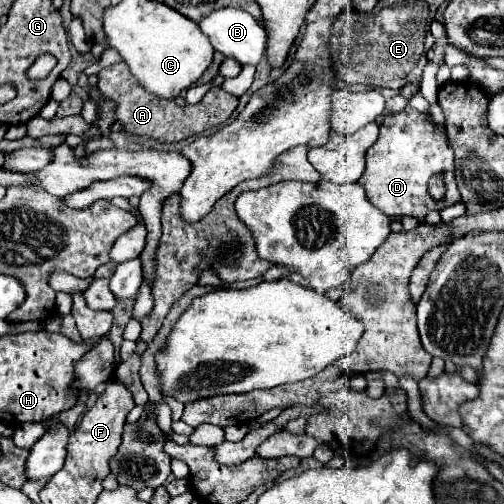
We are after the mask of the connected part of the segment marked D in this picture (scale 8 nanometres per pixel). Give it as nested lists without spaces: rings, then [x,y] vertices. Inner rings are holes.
[[[407,108],[391,118],[385,118],[379,130],[377,142],[367,150],[367,166],[359,184],[365,188],[367,198],[387,216],[405,216],[411,214],[419,220],[425,220],[429,210],[437,210],[435,202],[447,202],[445,206],[461,200],[455,174],[453,174],[453,152],[447,146],[445,134],[435,130],[431,116],[421,114],[413,108]],[[441,174],[445,184],[445,196],[433,200],[429,196],[429,176]]]

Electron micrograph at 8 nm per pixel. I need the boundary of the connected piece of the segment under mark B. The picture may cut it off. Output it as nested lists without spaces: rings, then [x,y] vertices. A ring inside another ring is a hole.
[[[221,8],[205,16],[199,22],[199,28],[211,38],[213,48],[225,54],[227,58],[235,58],[241,64],[251,64],[251,66],[257,66],[263,60],[265,46],[267,46],[267,30],[249,12],[241,8]]]

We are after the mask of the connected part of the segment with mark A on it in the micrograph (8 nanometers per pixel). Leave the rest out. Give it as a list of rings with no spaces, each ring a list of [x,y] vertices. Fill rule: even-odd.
[[[105,68],[99,72],[99,92],[105,100],[113,100],[115,102],[115,116],[117,116],[117,124],[123,126],[123,134],[131,134],[131,136],[145,136],[145,138],[153,138],[157,142],[179,142],[197,134],[203,134],[207,130],[213,130],[221,124],[225,124],[233,110],[237,108],[237,102],[233,94],[225,92],[221,86],[215,86],[207,92],[207,96],[193,106],[179,106],[175,102],[169,100],[161,100],[155,98],[153,94],[149,94],[145,88],[139,86],[139,82],[129,74],[129,68]]]

